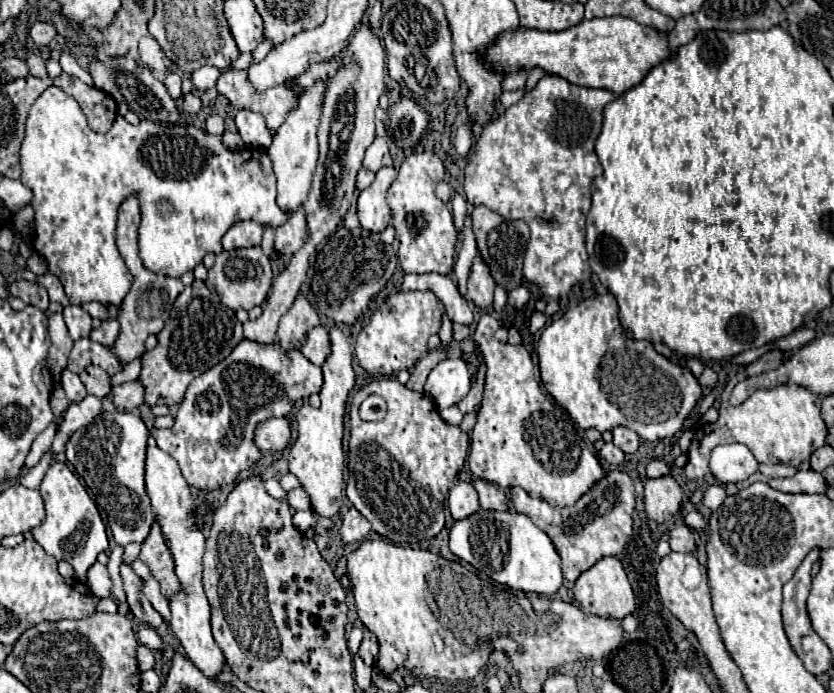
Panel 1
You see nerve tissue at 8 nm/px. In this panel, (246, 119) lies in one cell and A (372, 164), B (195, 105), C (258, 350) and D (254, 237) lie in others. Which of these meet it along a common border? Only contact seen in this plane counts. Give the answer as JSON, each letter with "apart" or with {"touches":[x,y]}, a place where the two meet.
{"A":"apart","B":"apart","C":"apart","D":"apart"}

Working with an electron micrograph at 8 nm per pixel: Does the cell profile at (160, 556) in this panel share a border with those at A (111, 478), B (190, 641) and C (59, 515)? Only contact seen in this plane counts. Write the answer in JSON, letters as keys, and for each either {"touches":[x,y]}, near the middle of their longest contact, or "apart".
{"A":{"touches":[149,532]},"B":{"touches":[171,557]},"C":"apart"}

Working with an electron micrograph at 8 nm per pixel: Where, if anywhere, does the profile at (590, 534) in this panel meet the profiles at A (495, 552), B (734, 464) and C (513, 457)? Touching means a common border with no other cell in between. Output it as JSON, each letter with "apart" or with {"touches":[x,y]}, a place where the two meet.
{"A":{"touches":[547,536]},"B":"apart","C":{"touches":[552,504]}}

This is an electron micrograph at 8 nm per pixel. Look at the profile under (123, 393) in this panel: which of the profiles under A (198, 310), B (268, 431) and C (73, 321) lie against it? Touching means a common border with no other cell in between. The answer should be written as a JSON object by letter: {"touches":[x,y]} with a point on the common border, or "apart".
{"A":{"touches":[143,389]},"B":"apart","C":"apart"}

